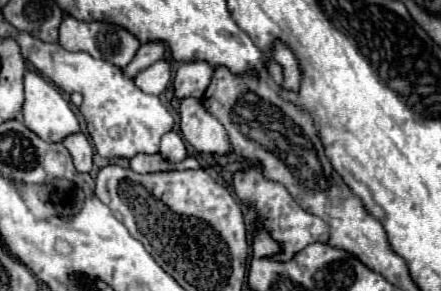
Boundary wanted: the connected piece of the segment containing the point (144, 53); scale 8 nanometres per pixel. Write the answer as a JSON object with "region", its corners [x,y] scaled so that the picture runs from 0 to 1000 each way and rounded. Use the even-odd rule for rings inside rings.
{"region":[[[329,144],[329,151],[320,151],[320,165],[306,186],[306,199],[279,241],[279,254],[288,254],[288,268],[306,268],[315,254],[315,241],[329,241],[333,227],[342,227],[347,213],[370,199],[374,179],[379,179],[374,144]]]}

